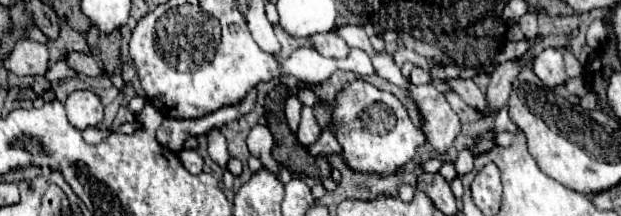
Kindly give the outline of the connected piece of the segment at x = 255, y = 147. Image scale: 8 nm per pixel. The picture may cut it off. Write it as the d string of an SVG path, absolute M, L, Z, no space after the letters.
M254 125L250 129L250 135L248 135L248 149L254 157L258 157L262 161L264 167L268 167L272 173L278 173L278 163L274 161L270 149L272 149L272 133L266 125Z

